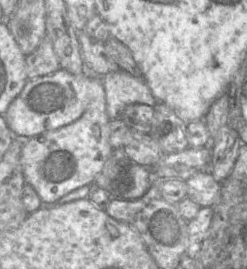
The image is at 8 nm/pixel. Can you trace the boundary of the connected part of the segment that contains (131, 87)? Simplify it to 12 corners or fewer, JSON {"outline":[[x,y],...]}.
{"outline":[[122,69],[102,78],[106,111],[159,103],[143,78]]}

